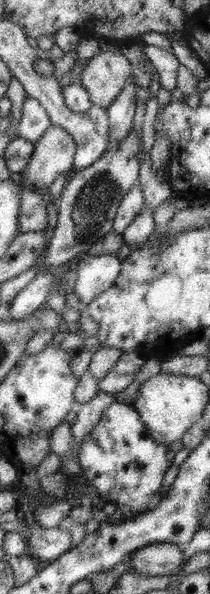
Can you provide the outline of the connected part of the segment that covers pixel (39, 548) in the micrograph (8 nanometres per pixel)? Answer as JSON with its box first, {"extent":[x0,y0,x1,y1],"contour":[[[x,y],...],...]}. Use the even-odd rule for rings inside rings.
{"extent":[23,513,73,564],"contour":[[[32,513],[27,514],[23,519],[33,528],[31,536],[28,538],[26,556],[34,557],[44,564],[56,560],[73,548],[70,531],[58,527],[43,527],[36,521]]]}

